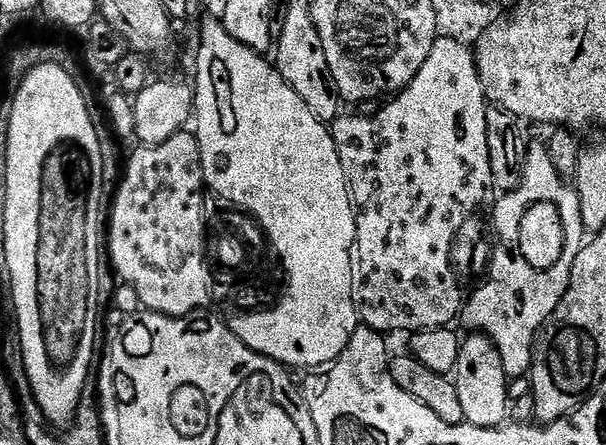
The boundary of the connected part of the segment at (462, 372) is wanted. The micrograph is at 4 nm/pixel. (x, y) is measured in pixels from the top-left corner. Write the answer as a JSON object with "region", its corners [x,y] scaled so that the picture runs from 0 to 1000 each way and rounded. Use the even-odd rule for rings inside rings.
{"region":[[[777,748],[757,773],[757,800],[748,836],[756,899],[769,948],[782,960],[828,960],[840,942],[837,867],[840,845],[833,838],[827,793],[800,751]]]}

